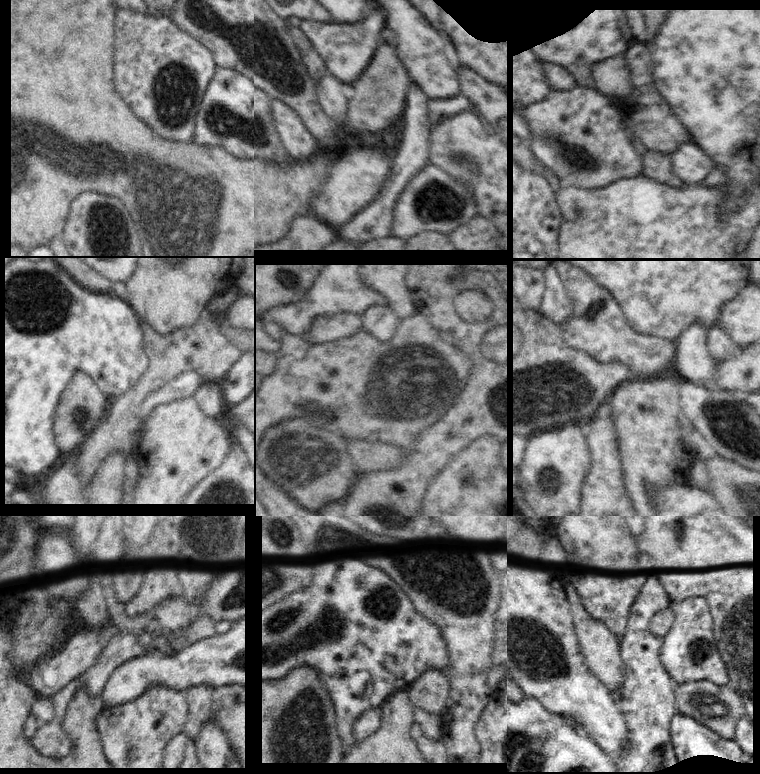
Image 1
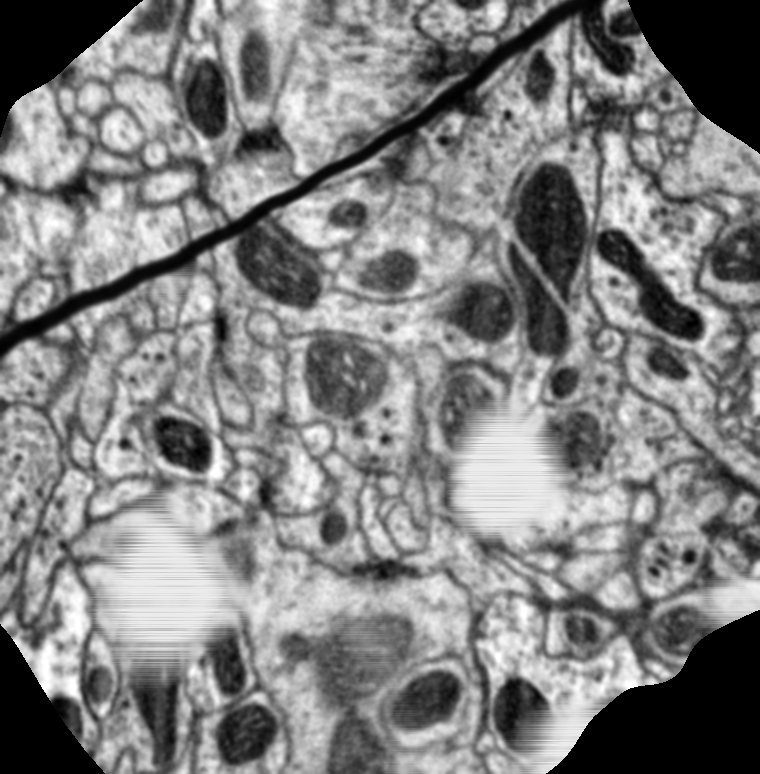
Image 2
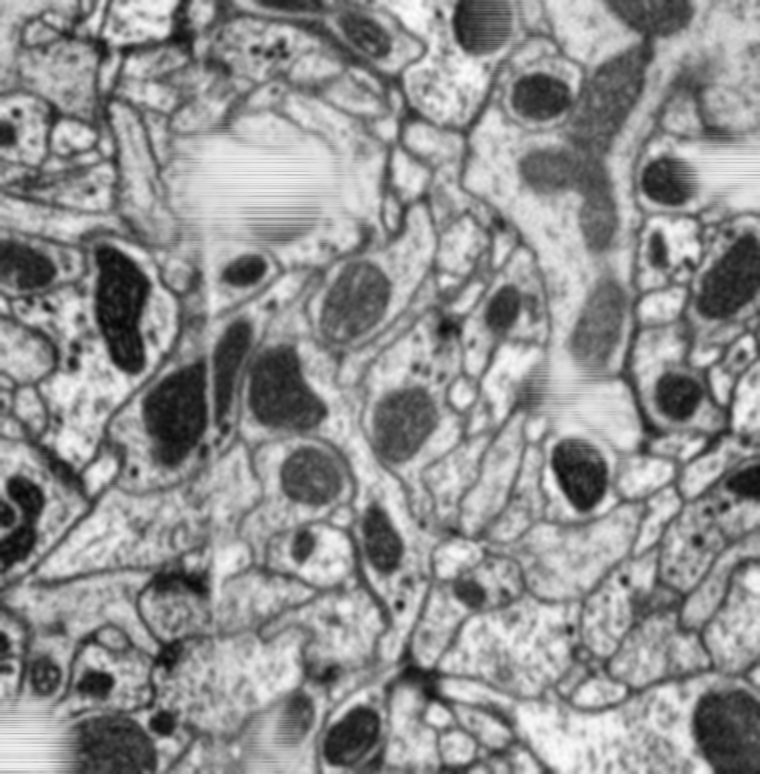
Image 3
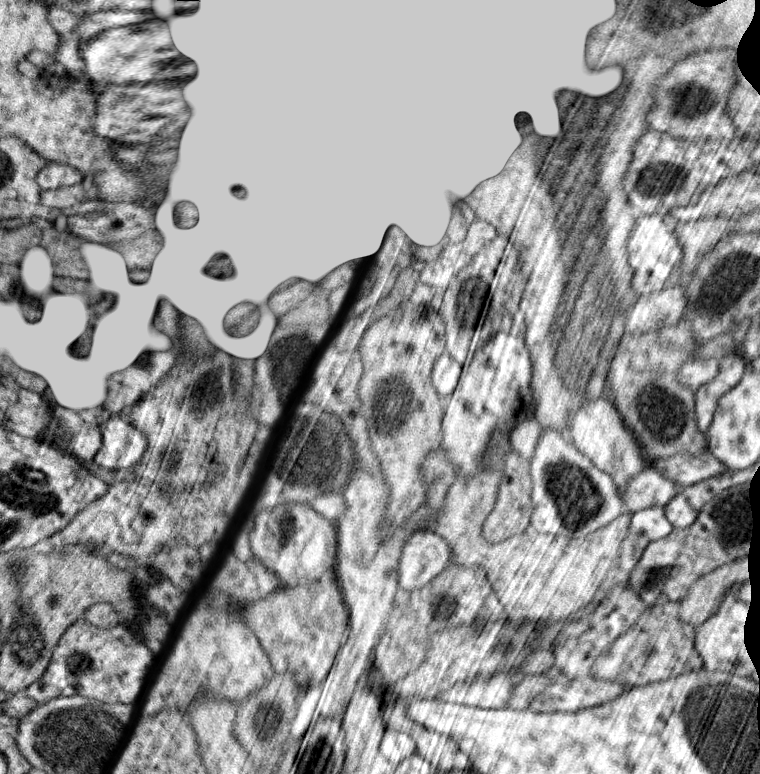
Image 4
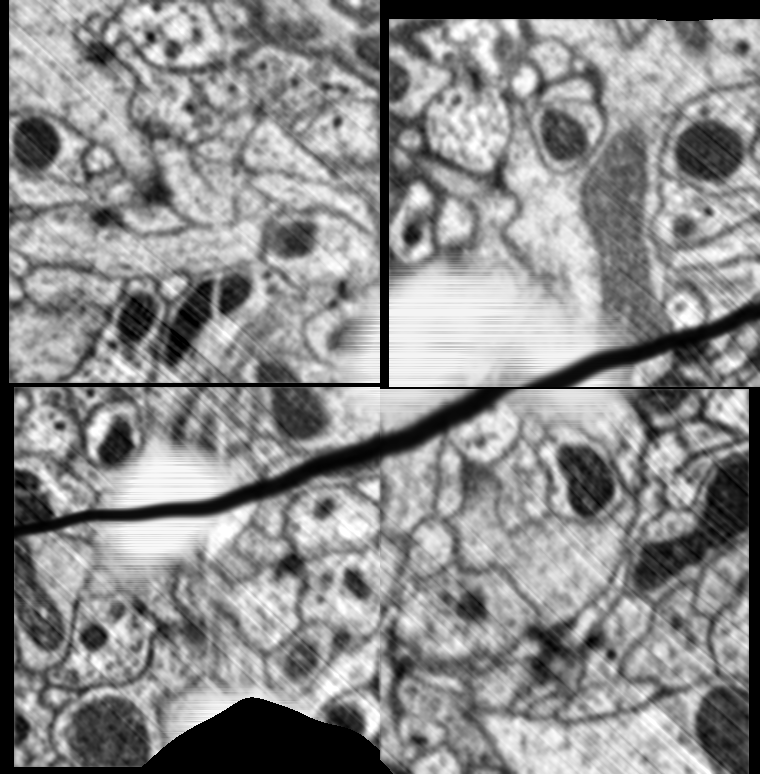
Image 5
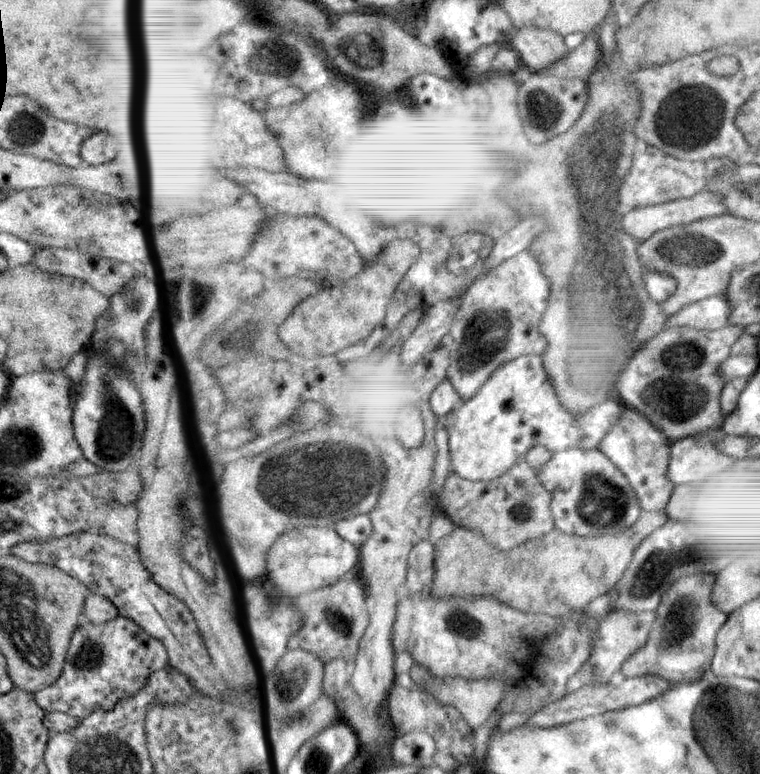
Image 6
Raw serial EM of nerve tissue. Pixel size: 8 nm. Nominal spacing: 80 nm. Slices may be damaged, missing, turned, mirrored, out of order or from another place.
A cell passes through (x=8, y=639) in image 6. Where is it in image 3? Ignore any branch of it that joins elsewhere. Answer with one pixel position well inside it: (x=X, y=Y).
(x=60, y=617)

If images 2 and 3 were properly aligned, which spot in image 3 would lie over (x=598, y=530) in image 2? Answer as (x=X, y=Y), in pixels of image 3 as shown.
(x=296, y=112)

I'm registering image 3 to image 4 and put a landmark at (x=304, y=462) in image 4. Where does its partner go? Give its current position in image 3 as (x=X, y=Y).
(x=322, y=489)

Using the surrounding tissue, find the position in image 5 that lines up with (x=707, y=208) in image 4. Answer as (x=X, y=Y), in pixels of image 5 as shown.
(x=737, y=258)

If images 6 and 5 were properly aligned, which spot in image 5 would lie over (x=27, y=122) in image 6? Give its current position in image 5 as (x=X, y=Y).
(x=33, y=136)

